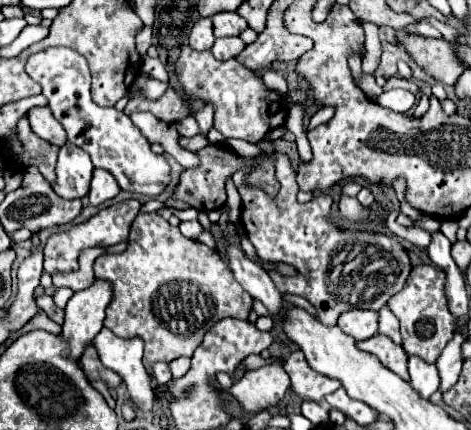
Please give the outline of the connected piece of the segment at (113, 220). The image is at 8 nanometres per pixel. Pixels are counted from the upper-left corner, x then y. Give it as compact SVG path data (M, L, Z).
M124 200L120 204L112 204L108 208L102 208L96 216L92 216L90 220L72 226L70 230L52 234L44 246L44 270L48 274L58 274L58 272L74 272L78 270L78 256L82 250L86 248L96 248L96 246L112 246L112 244L120 244L128 240L128 230L132 220L136 218L136 214L140 212L142 204L138 200Z

